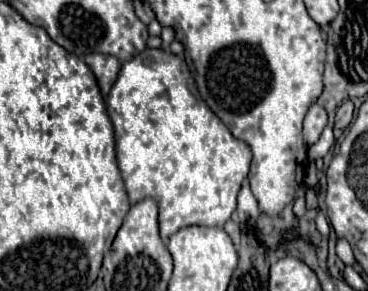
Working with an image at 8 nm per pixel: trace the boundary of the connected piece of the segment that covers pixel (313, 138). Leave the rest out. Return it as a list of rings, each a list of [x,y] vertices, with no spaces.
[[[314,103],[314,105],[308,109],[306,117],[304,117],[304,141],[306,141],[308,145],[316,143],[318,137],[320,137],[320,133],[322,133],[322,129],[326,127],[326,123],[328,123],[328,115],[326,115],[324,107]]]

